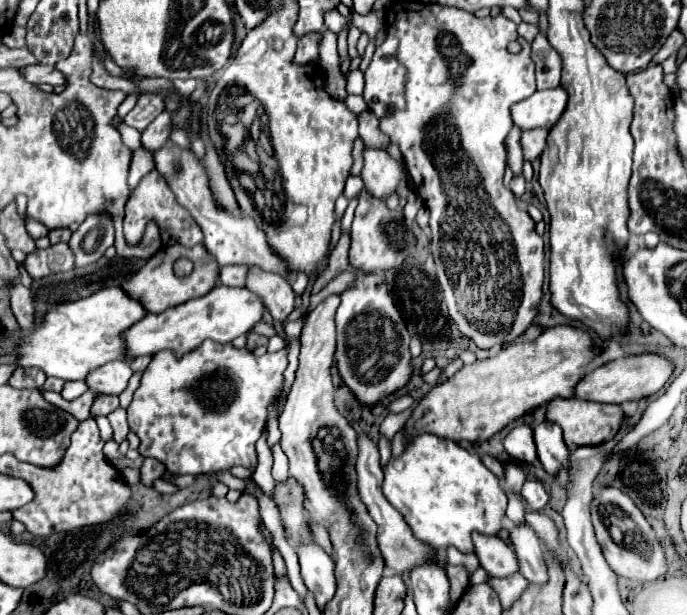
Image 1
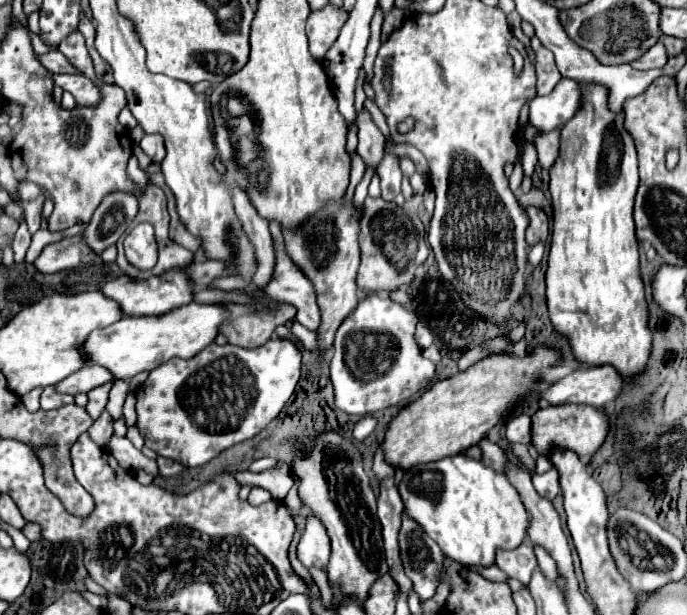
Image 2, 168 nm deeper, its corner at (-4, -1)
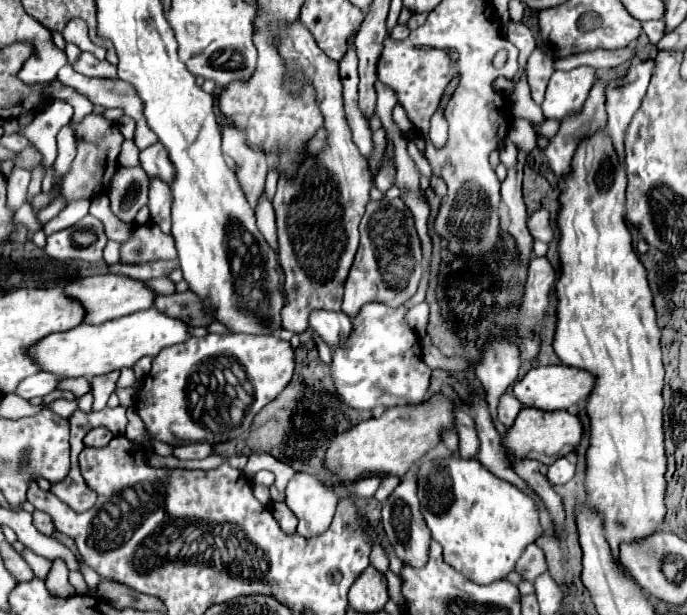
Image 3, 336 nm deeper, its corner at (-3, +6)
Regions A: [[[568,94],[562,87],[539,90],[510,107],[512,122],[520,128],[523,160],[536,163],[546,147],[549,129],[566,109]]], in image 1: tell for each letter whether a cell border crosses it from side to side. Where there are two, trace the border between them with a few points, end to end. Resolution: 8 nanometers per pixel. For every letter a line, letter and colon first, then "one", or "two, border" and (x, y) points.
A: two, border (548, 129), (539, 126), (521, 131)

